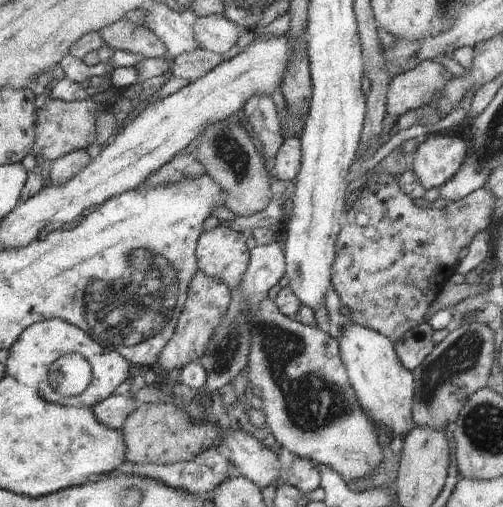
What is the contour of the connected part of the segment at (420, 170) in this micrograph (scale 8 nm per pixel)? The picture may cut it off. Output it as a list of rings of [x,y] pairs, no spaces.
[[[433,133],[416,148],[413,158],[409,159],[409,167],[424,190],[438,189],[458,172],[467,151],[466,139]]]

